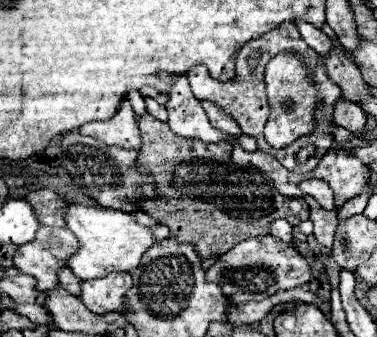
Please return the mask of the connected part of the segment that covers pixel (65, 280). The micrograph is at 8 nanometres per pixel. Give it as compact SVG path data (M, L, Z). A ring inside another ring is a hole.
M64 267L58 277L60 277L60 287L64 287L68 293L72 293L72 295L76 295L76 297L80 295L80 283L82 283L82 281L80 281L68 267Z

